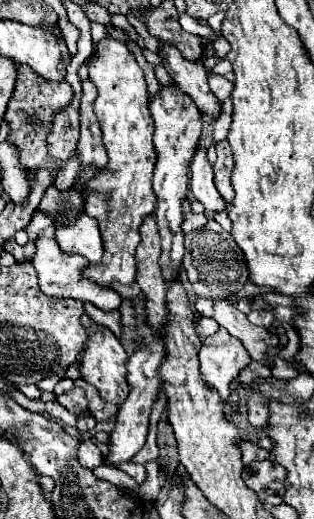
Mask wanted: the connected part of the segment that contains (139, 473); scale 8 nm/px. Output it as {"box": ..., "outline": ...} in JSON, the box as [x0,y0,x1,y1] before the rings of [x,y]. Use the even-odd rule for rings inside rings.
{"box":[117,461,146,485],"outline":[[[130,461],[118,465],[117,468],[129,474],[139,485],[146,479],[146,469],[142,464]]]}

